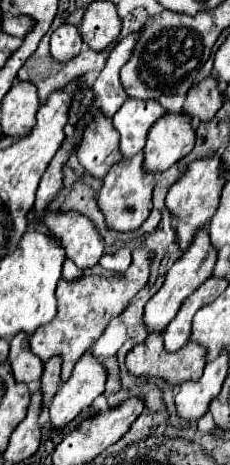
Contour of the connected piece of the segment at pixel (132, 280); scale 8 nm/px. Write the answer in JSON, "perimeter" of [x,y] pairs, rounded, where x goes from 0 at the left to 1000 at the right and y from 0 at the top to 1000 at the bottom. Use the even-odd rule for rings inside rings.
{"perimeter":[[[587,533],[570,542],[578,559],[570,572],[543,581],[543,594],[352,594],[335,602],[283,606],[265,602],[248,611],[248,675],[239,688],[222,688],[204,701],[178,701],[135,723],[135,757],[161,761],[187,778],[204,778],[222,766],[265,761],[274,766],[274,796],[265,817],[283,822],[309,809],[309,796],[326,778],[404,744],[404,735],[448,718],[483,684],[526,675],[561,645],[639,611],[648,602],[648,576],[665,563],[665,542],[639,533]]]}

